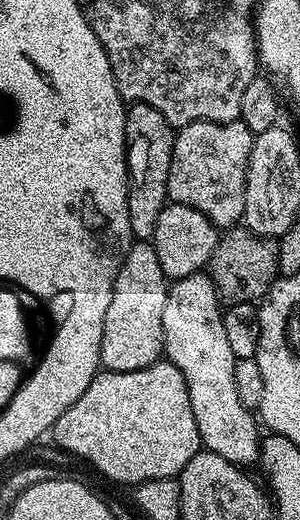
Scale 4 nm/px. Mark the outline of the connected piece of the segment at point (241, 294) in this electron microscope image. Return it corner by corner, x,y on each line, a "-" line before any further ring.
237,225
225,230
212,254
210,274
212,283
216,286
216,294
225,304
256,303
263,300
278,278
278,253
276,252
277,240
267,235
256,235
254,232

